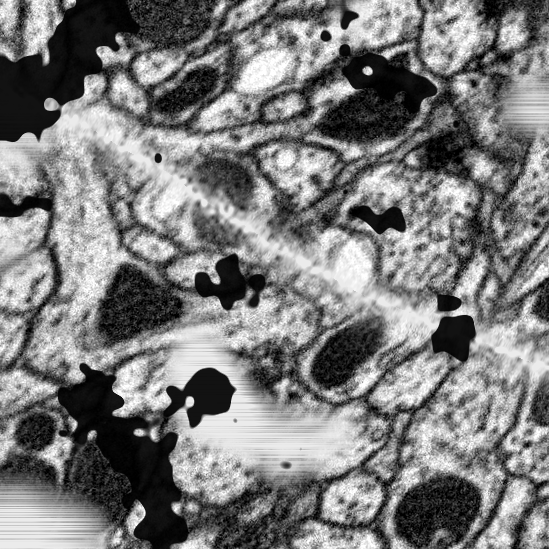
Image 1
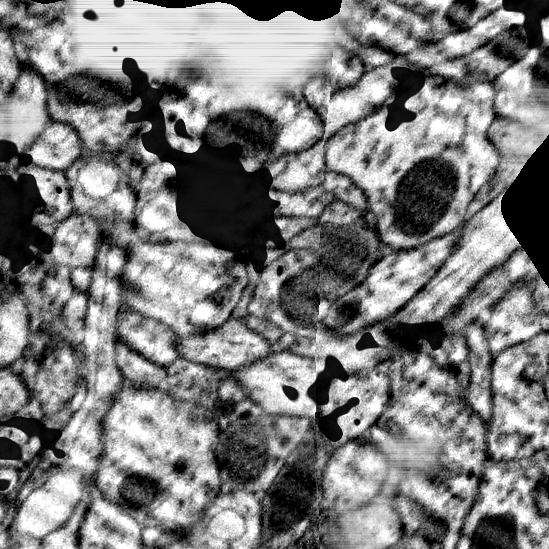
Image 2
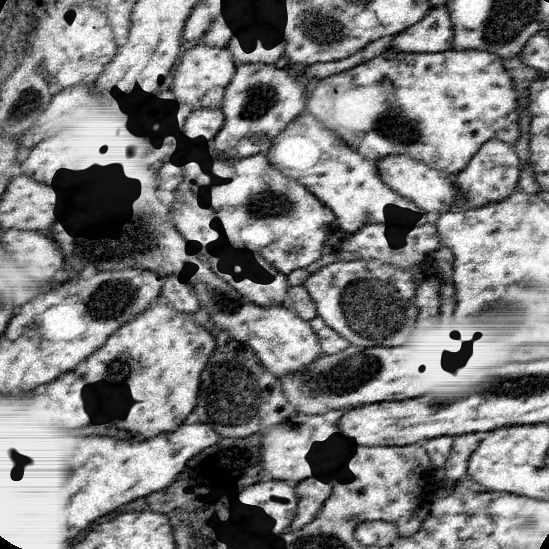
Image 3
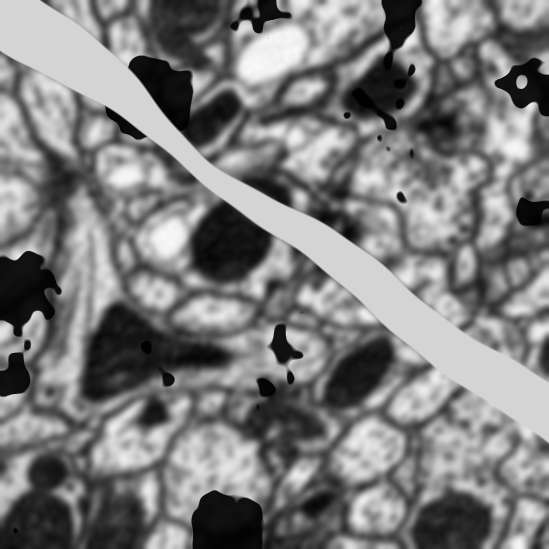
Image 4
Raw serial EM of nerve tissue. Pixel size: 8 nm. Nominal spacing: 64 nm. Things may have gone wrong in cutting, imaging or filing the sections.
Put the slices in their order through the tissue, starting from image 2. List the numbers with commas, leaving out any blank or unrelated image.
2, 3, 4, 1

